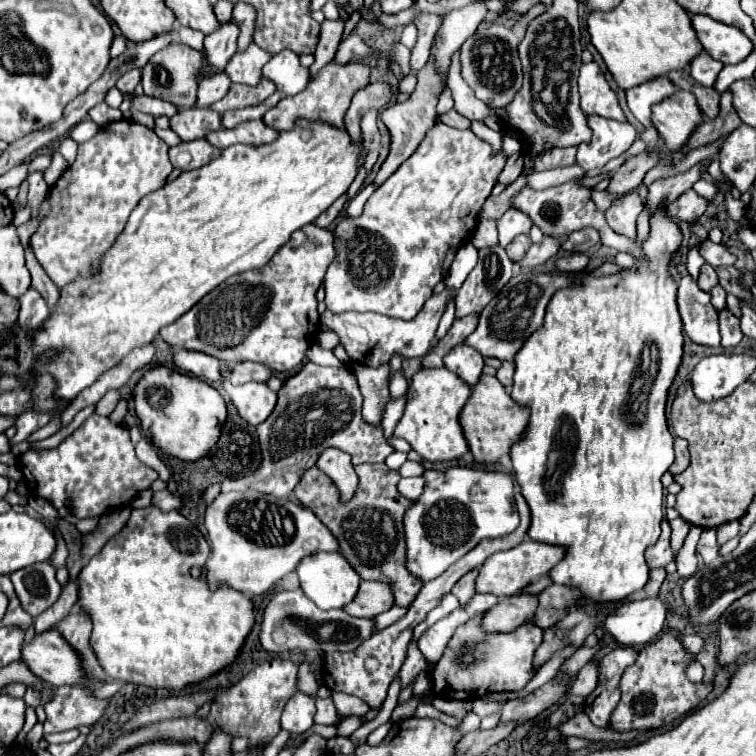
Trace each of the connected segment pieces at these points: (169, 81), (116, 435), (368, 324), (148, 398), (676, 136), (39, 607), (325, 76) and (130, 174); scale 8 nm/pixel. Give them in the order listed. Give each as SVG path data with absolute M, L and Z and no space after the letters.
M169 44L167 48L153 54L151 60L145 64L141 84L145 94L149 96L163 98L177 108L193 108L197 104L197 86L201 68L203 68L201 52L189 48L187 44Z
M91 414L71 436L67 436L57 448L53 450L29 450L23 456L19 456L19 468L25 478L25 488L29 496L45 498L53 504L53 508L59 512L63 520L69 524L77 524L83 518L95 518L103 516L107 510L131 504L137 492L147 490L159 474L143 464L133 450L133 444L129 440L129 430L123 424L115 424L109 420L109 416Z
M445 288L441 294L433 294L421 312L413 320L399 320L399 318L389 318L383 314L375 312L329 312L325 310L321 314L321 322L327 324L329 330L339 334L339 340L343 342L341 346L347 350L353 362L365 364L365 366L379 366L383 362L389 362L393 354L403 354L405 358L421 358L429 352L431 340L435 336L435 330L439 326L439 320L447 308L447 302L457 296L457 290Z
M157 366L141 378L135 388L135 412L141 420L145 438L165 454L185 462L205 458L205 454L219 442L227 422L227 404L213 386L167 366Z
M677 90L673 98L653 106L653 124L669 152L679 152L703 120L705 116L691 92Z
M47 562L17 570L9 578L15 586L23 610L29 612L33 618L43 614L61 594L61 584L55 578L55 568Z
M329 62L325 68L321 68L321 72L315 76L315 80L309 82L309 86L301 94L287 96L277 106L273 106L263 116L263 122L277 132L291 130L295 126L295 122L301 118L305 118L309 122L327 122L335 128L345 128L343 116L351 104L351 98L357 90L365 88L367 84L369 84L369 68L363 62L351 62L345 66L341 66L337 62Z
M133 120L111 122L99 128L91 140L79 144L77 160L49 190L53 214L41 222L31 238L37 260L57 286L97 270L97 258L109 250L113 238L125 228L137 202L161 188L171 174L167 150L169 146L153 130Z

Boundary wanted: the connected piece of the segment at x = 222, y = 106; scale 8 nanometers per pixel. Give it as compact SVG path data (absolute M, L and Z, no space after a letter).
M261 78L261 82L255 84L255 86L233 84L229 94L225 98L221 98L219 102L213 102L209 108L223 114L227 110L237 110L237 108L247 108L247 106L261 104L267 96L271 96L275 92L277 92L277 86L267 78Z

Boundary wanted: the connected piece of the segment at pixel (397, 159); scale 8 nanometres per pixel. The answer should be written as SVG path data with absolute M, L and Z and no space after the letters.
M429 58L429 62L417 72L417 88L409 96L409 100L403 102L403 104L393 104L393 106L383 110L381 120L383 120L383 124L387 126L387 130L391 134L391 146L389 146L389 156L385 158L385 162L381 164L381 168L379 168L379 172L373 180L375 186L381 186L417 150L417 146L425 138L427 130L435 124L435 106L437 106L441 88L443 88L443 78L435 68L435 60Z

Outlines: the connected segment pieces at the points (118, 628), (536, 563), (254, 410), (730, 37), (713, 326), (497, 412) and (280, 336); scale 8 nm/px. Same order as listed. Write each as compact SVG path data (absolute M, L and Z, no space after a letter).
M149 506L149 508L143 508L143 510L133 510L131 512L131 518L129 522L125 524L125 528L113 536L97 556L93 556L85 566L83 570L79 572L79 600L77 600L77 606L79 610L89 616L91 624L93 624L93 634L91 634L91 648L95 650L95 656L101 664L101 668L107 672L109 678L113 680L123 680L123 682L137 682L137 684L145 684L145 686L153 686L153 688L183 688L187 684L193 684L193 682L199 682L215 672L219 672L221 668L225 668L227 664L231 664L245 640L245 636L249 634L249 630L253 628L255 624L255 616L253 616L253 604L251 600L243 594L243 592L237 592L237 590L231 590L229 586L219 586L217 590L209 592L209 586L205 582L205 574L201 574L201 578L193 578L191 576L191 568L193 566L199 566L203 568L205 566L205 560L209 558L211 554L211 548L209 548L209 542L205 540L205 536L197 530L195 524L191 524L179 510L171 510L171 512L163 512L159 510L157 506Z
M525 540L511 550L497 552L497 554L489 556L483 562L483 566L479 568L479 576L477 576L477 592L491 592L495 596L513 596L513 594L521 592L523 588L527 588L533 580L545 576L563 558L565 558L563 546Z
M247 382L243 386L231 386L227 384L227 394L231 396L233 404L237 406L239 414L253 426L267 420L267 416L273 412L277 394L261 382Z
M697 14L693 16L693 28L709 56L717 58L719 62L739 64L753 52L753 42L745 38L745 34L735 26Z
M691 276L679 280L677 304L683 318L685 334L695 344L717 348L721 342L717 310L711 306L711 296L703 292Z
M487 374L481 376L481 382L473 388L473 394L465 404L465 410L461 412L461 426L469 442L471 454L475 462L485 466L497 464L501 456L509 454L511 446L523 438L527 424L529 424L529 410L525 406L519 406L505 392L503 384L495 376L487 376Z
M309 222L309 226L303 226L301 230L293 232L293 238L285 246L281 246L281 250L277 250L277 254L261 270L249 270L245 274L237 274L225 280L221 286L217 286L217 290L201 298L201 302L197 302L193 310L183 314L177 322L165 326L165 330L161 330L159 336L173 348L197 350L225 362L251 360L265 364L277 372L295 370L305 362L305 350L313 344L315 334L319 332L319 312L315 292L321 286L323 276L335 258L333 240L335 240L333 230L319 228L315 222Z

